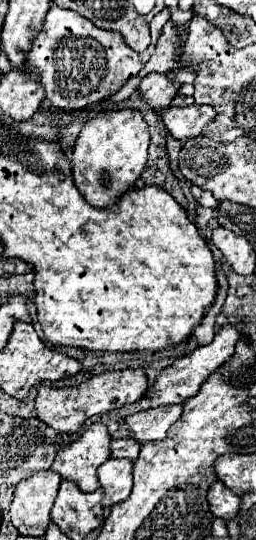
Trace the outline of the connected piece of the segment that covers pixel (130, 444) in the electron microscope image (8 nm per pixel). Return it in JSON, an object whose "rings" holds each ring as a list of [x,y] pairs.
{"rings":[[[132,436],[112,440],[112,458],[128,458],[134,462],[138,458],[138,452],[140,452],[140,442],[136,442]]]}

